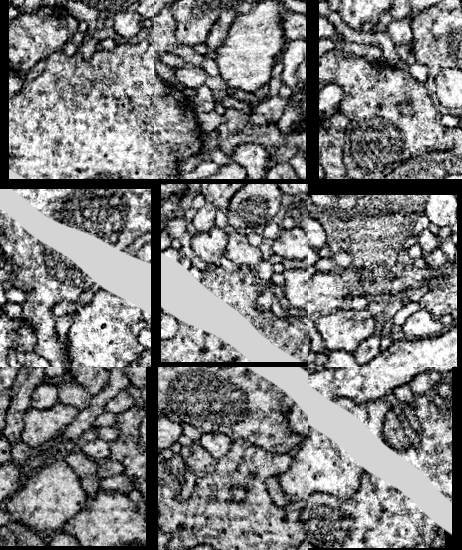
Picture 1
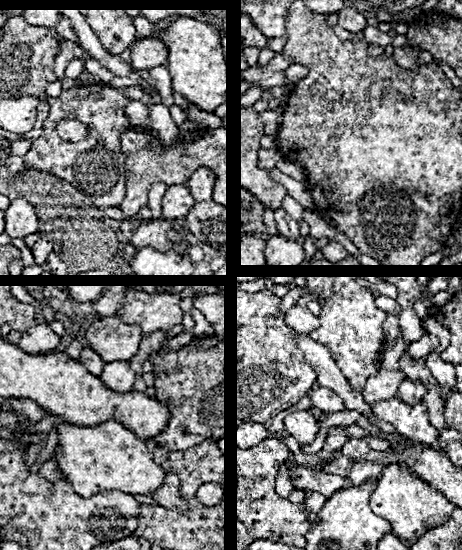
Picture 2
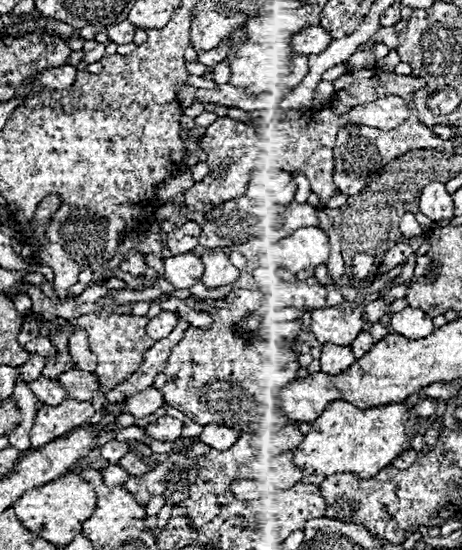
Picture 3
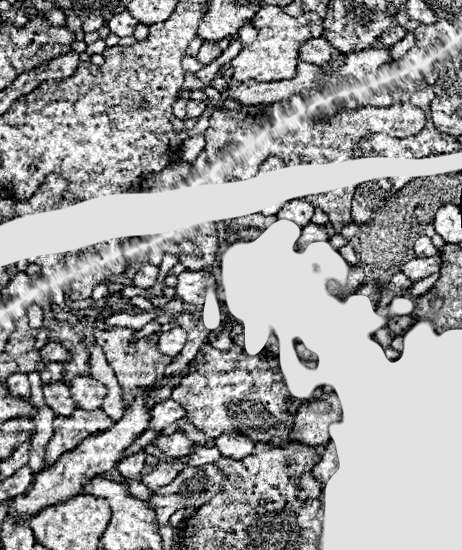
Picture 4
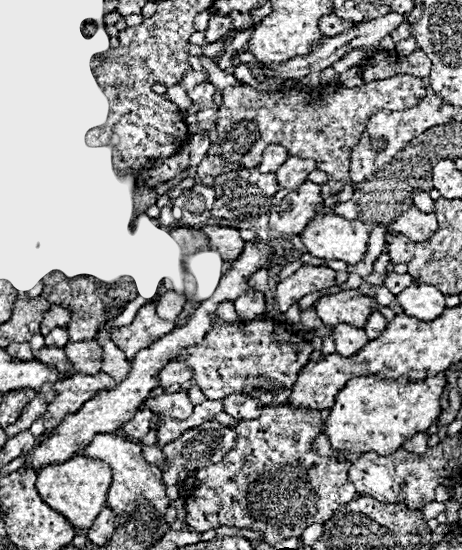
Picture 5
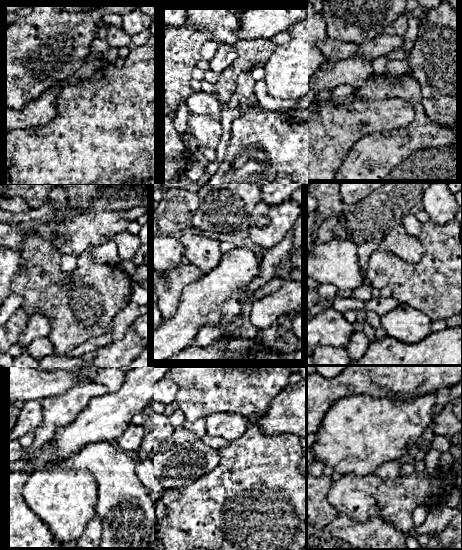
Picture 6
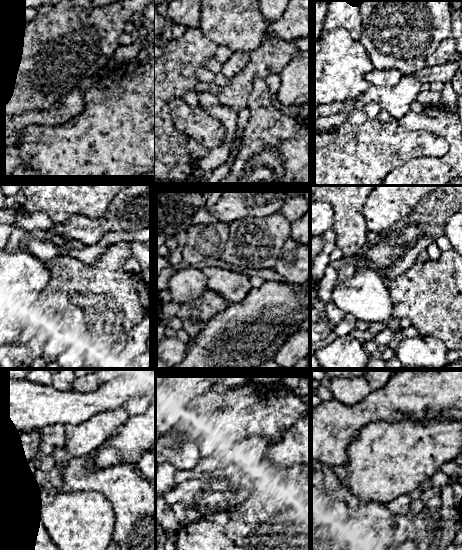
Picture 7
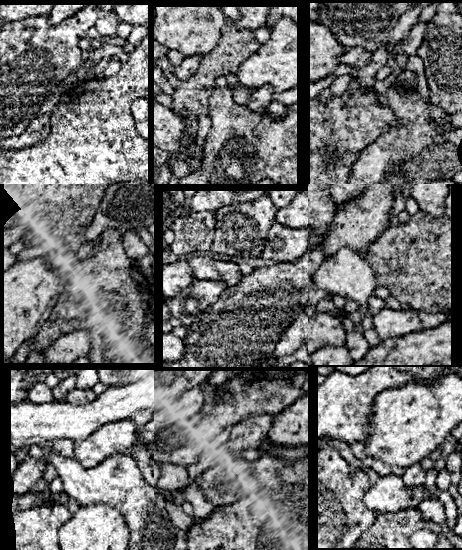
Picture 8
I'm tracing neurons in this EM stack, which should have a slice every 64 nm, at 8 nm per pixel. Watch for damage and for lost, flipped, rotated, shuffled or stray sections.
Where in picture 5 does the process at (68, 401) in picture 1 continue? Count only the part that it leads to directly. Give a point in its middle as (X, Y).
(88, 357)

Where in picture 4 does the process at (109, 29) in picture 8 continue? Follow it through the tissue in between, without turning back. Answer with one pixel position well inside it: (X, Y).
(123, 26)

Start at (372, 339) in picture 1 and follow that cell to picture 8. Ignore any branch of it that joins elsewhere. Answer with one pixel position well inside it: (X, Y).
(358, 346)

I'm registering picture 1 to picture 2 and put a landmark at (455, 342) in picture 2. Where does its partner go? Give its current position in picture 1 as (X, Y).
(0, 357)

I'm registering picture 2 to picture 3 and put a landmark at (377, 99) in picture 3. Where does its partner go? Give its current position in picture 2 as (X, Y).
(78, 115)

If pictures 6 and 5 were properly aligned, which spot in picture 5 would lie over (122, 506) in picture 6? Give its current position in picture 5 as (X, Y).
(133, 493)

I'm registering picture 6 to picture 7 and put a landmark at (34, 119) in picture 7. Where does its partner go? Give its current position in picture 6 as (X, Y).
(12, 123)

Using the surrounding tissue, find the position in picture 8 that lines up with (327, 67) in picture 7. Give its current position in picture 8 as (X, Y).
(276, 57)

